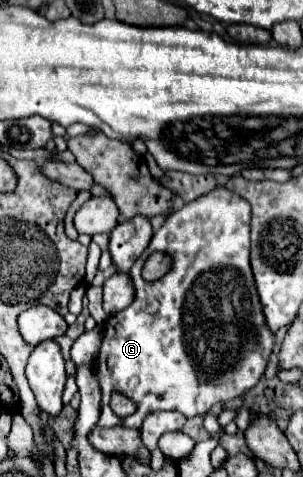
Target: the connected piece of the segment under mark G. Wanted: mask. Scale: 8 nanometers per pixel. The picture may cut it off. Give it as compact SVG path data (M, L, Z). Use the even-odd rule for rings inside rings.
M216 186L212 192L172 212L154 232L148 248L132 266L130 276L136 298L126 310L106 318L102 348L96 358L96 376L102 388L100 428L112 428L116 424L140 428L148 412L160 410L178 410L186 418L204 416L214 404L234 400L260 382L274 348L274 332L266 324L250 268L250 208L242 196L228 192L226 186ZM152 252L168 254L172 258L172 268L160 280L146 282L142 278L142 266ZM114 392L136 404L132 416L120 420L110 410Z

